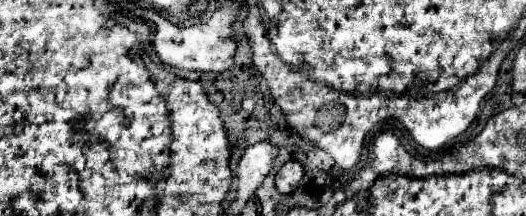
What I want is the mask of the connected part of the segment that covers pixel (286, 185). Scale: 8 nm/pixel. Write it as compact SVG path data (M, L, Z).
M288 160L278 172L276 172L276 188L280 194L292 194L294 188L304 178L304 166L298 160Z

